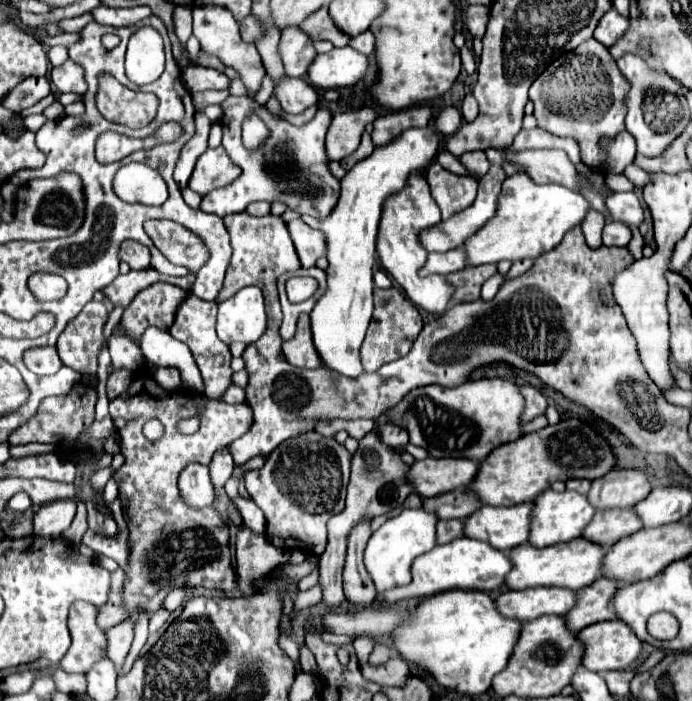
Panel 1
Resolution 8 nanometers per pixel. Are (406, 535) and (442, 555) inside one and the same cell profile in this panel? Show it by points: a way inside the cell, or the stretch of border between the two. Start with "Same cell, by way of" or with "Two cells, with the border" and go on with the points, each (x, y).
Two cells, with the border (378, 592), (385, 592), (393, 588), (409, 585), (410, 581), (412, 581), (411, 566), (414, 559), (428, 551), (434, 550), (437, 544)

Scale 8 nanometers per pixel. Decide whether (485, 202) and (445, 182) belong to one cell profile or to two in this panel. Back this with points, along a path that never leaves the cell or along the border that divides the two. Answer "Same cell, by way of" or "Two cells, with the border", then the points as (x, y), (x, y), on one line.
Two cells, with the border (441, 220), (457, 215), (460, 211), (464, 211), (464, 209), (467, 209), (474, 203), (479, 189), (479, 180)

